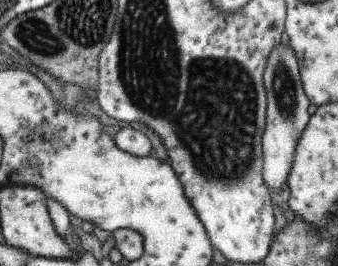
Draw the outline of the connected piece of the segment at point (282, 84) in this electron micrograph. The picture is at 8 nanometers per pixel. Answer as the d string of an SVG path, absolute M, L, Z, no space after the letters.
M277 44L270 51L264 88L265 96L270 96L270 108L265 108L266 140L262 140L262 148L266 148L266 185L270 192L280 192L287 181L297 140L310 116L306 111L309 100L301 86L298 63L288 45Z

